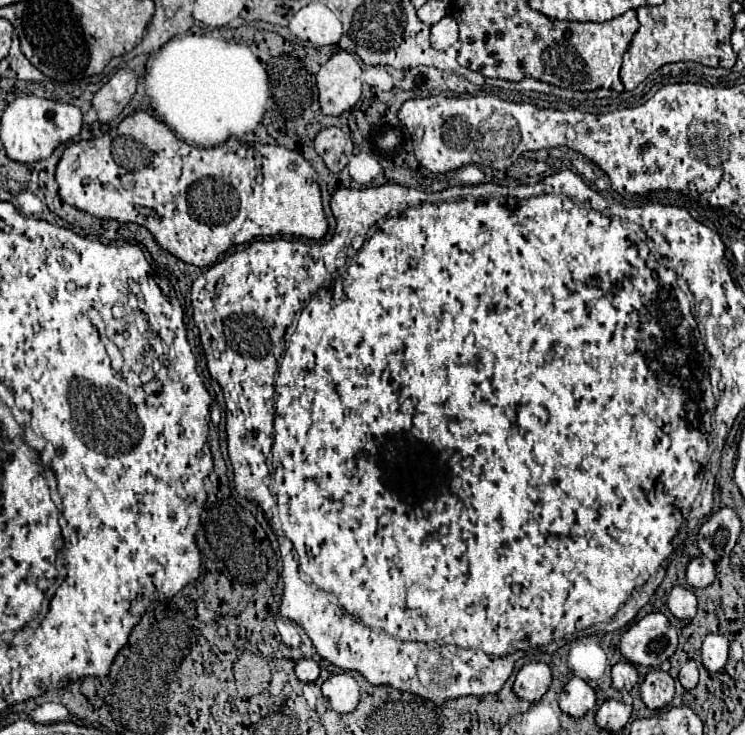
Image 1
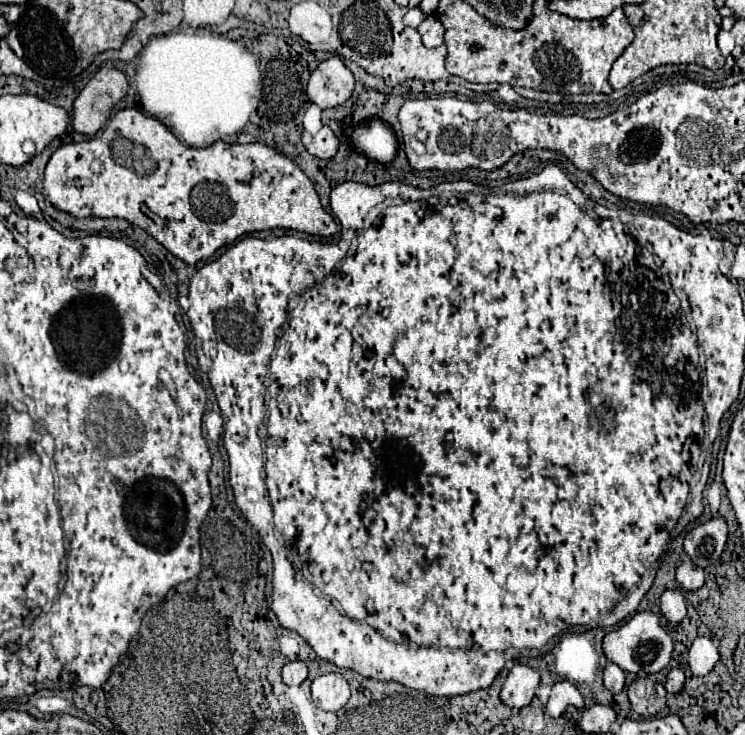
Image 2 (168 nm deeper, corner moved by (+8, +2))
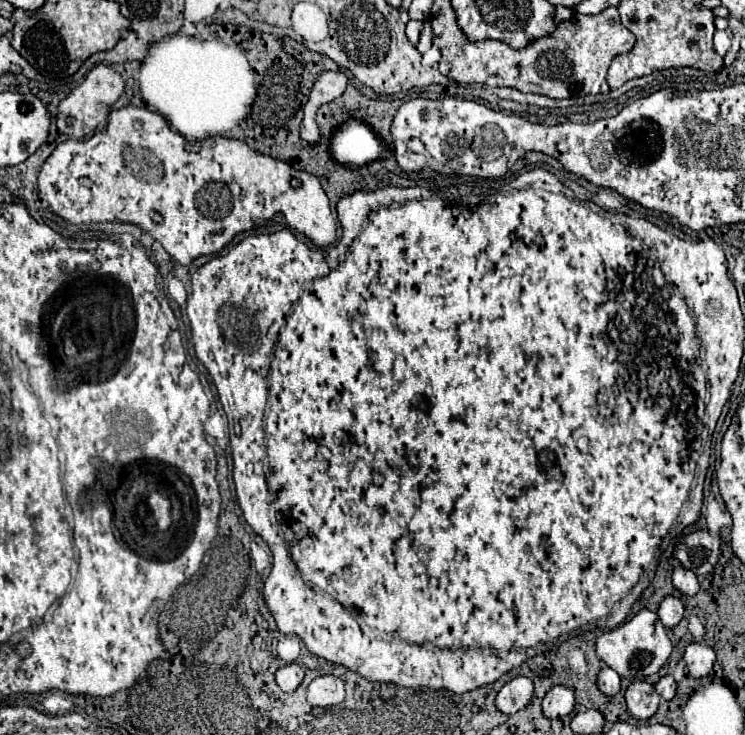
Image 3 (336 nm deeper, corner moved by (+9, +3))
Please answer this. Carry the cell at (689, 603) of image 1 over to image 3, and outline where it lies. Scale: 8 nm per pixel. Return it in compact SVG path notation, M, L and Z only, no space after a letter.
M666 596L666 598L660 602L658 616L660 616L660 622L662 622L666 628L678 626L678 622L682 620L682 614L684 614L684 606L682 606L682 602L680 602L678 598Z

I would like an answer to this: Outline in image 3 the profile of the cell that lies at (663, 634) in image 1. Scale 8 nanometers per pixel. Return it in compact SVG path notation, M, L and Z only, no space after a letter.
M640 610L634 618L604 632L596 642L596 656L602 662L606 662L612 670L616 670L620 678L630 678L630 680L644 680L646 676L656 674L670 658L670 652L672 644L666 634L666 628L658 620L658 614L650 610Z

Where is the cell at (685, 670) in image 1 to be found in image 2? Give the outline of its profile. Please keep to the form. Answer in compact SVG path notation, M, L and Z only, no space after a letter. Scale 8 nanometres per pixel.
M675 667L667 675L665 689L667 689L667 693L679 693L683 689L683 683L685 683L685 673L683 673L681 667Z

